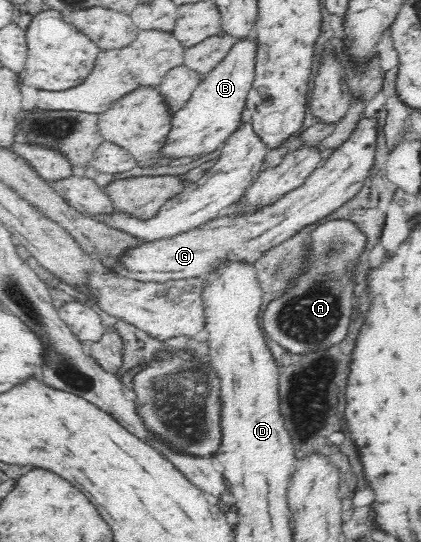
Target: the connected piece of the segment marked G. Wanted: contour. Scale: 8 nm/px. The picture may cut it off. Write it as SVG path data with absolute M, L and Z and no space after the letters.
M365 118L357 123L356 129L351 133L342 145L338 145L334 152L328 157L323 166L316 168L312 175L309 175L304 183L290 193L278 198L270 205L264 205L254 211L241 211L235 214L228 214L223 217L210 219L208 223L202 223L198 227L184 231L174 237L168 237L156 241L138 243L128 247L119 258L121 273L127 274L130 279L138 282L168 282L171 280L182 280L196 277L205 277L219 263L225 260L244 261L250 264L255 263L268 249L276 247L278 243L286 241L292 235L296 235L300 229L307 225L316 223L319 219L330 215L341 205L350 201L356 193L362 189L368 173L374 164L374 150L376 143L376 118Z

